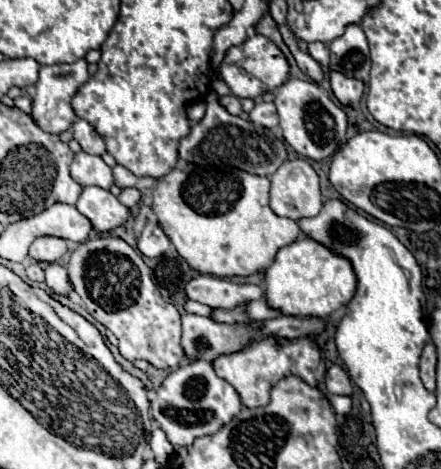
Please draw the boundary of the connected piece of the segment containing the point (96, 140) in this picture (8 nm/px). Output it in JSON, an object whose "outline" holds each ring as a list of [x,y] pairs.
{"outline":[[[76,120],[72,124],[72,136],[82,146],[82,150],[88,152],[88,154],[98,154],[100,156],[102,152],[106,152],[104,140],[94,132],[94,128],[86,120]]]}

